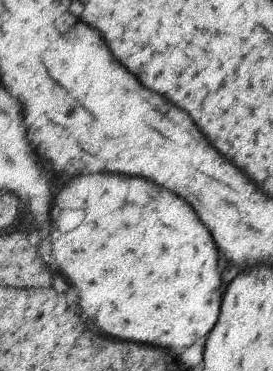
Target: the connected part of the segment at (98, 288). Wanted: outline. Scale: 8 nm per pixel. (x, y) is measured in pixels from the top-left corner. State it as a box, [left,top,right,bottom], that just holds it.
[50,175,222,355]

